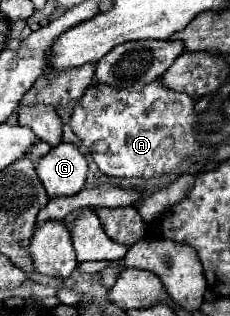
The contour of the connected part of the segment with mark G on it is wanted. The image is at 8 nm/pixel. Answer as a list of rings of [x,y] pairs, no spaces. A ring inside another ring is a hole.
[[[61,142],[37,162],[37,174],[49,198],[75,196],[85,186],[87,160],[75,144]]]

